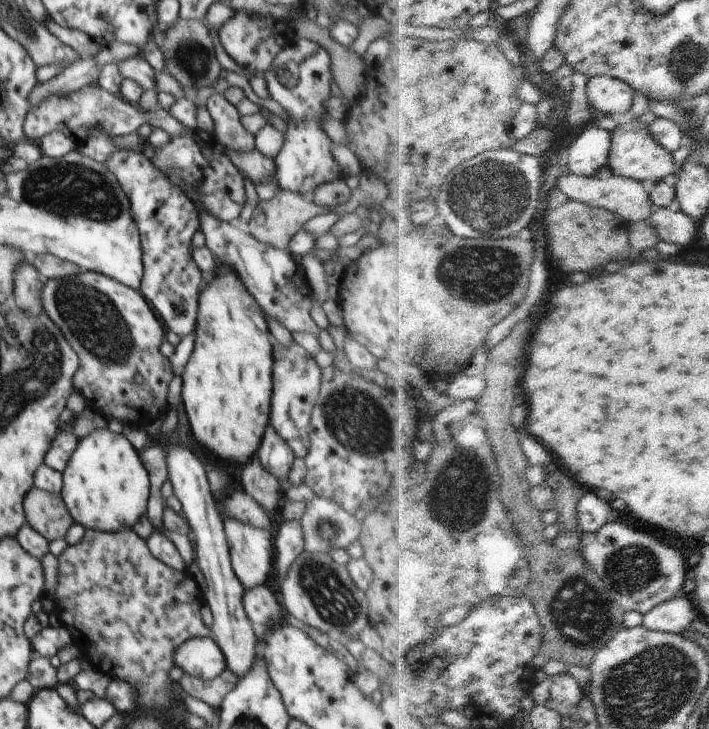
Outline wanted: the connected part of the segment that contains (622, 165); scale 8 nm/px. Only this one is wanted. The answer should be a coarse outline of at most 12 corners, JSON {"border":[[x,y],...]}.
{"border":[[621,119],[609,168],[651,186],[680,169],[651,125]]}

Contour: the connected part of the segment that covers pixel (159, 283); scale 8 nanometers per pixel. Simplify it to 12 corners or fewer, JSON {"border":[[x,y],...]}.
{"border":[[146,152],[106,168],[139,230],[140,292],[164,328],[194,330],[202,274],[194,200]]}

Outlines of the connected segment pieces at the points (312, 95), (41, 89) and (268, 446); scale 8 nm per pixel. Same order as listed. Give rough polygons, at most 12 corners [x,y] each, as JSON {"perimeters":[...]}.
{"perimeters":[[[306,38],[263,72],[288,112],[280,189],[311,197],[342,178],[320,127],[331,56]],[[78,58],[56,77],[31,90],[35,107],[53,94],[70,92],[96,82],[100,69],[93,58]],[[268,426],[262,466],[278,481],[288,480],[295,457]]]}

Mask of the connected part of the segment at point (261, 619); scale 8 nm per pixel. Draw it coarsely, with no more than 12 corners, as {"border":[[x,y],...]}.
{"border":[[269,587],[246,590],[255,627],[282,627],[283,606]]}

